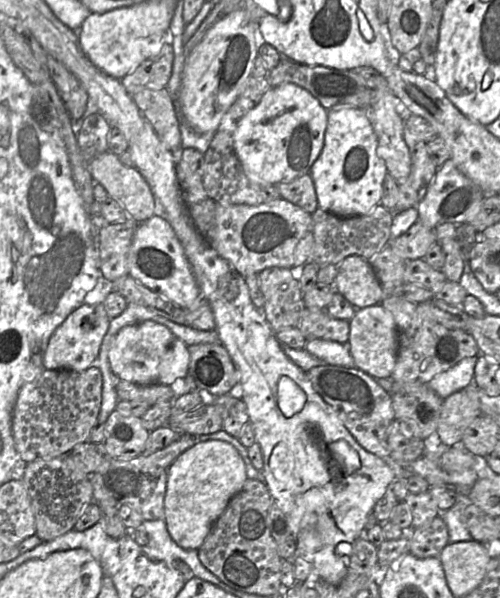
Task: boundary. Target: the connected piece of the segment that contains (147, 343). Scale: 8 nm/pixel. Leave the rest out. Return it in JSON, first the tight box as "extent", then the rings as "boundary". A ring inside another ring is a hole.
{"extent":[109,320,189,386],"boundary":[[[150,320],[120,329],[109,349],[113,373],[121,380],[142,385],[170,386],[178,379],[184,379],[188,375],[189,361],[188,346],[167,327]]]}

